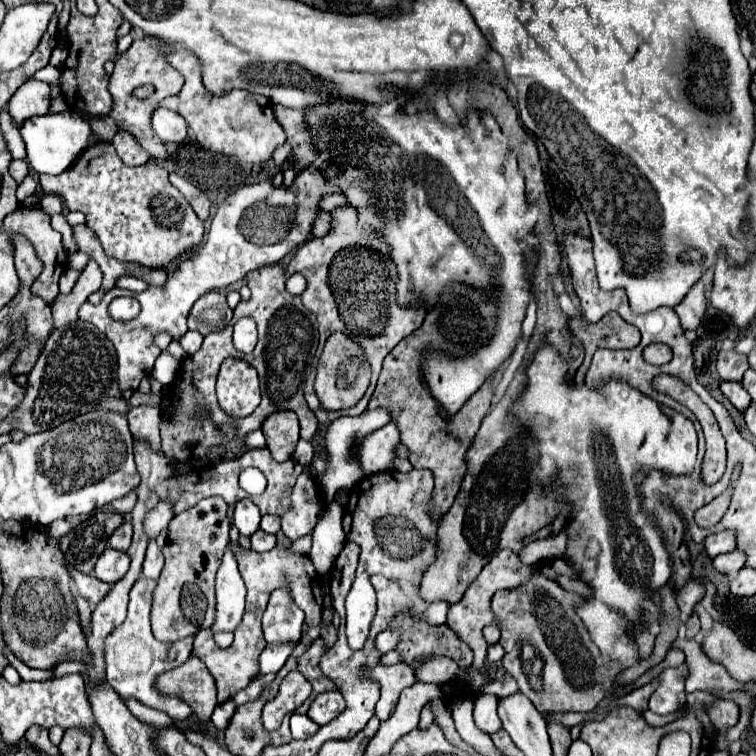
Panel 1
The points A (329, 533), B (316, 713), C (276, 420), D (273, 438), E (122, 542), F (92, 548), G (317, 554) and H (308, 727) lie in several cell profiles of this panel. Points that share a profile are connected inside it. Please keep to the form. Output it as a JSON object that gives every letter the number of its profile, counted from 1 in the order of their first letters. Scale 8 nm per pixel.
{"A":1,"B":2,"C":3,"D":3,"E":4,"F":5,"G":1,"H":6}

